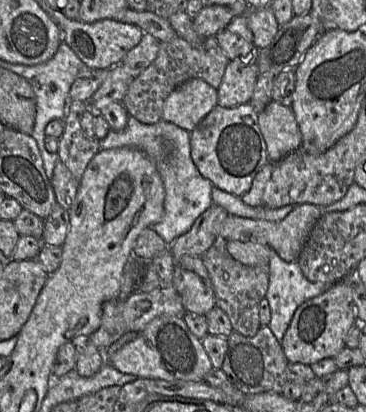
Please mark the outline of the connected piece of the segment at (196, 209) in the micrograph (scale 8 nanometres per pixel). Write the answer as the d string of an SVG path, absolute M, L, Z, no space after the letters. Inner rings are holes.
M129 115L127 126L124 130L115 131L111 129L107 136L100 140L100 150L133 147L143 151L155 164L165 188L164 215L160 222L149 228L156 231L168 245L171 245L179 236L188 232L197 218L213 204L213 184L201 175L192 159L190 134L191 132L168 121L160 120L157 123L148 125Z

